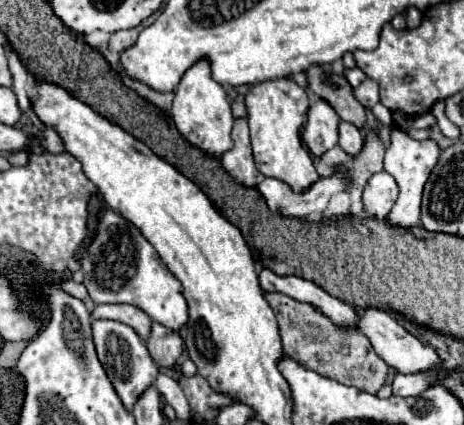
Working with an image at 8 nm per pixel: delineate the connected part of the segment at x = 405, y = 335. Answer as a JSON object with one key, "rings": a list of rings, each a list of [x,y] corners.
{"rings":[[[367,307],[357,311],[359,317],[359,331],[371,341],[373,349],[381,359],[385,359],[387,365],[395,367],[399,373],[417,373],[417,371],[427,371],[427,369],[437,369],[439,367],[439,357],[437,351],[425,343],[421,343],[417,337],[413,337],[403,325],[399,325],[397,319],[391,317],[391,313],[381,311],[377,307]]]}

